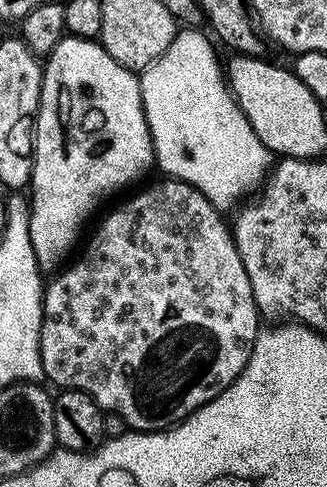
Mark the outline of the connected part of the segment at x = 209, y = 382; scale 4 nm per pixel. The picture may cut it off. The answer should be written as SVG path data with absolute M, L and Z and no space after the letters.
M161 177L161 182L156 182L153 186L148 186L145 190L137 192L133 198L125 200L121 206L116 206L100 223L96 226L96 231L88 238L88 243L84 246L84 255L77 262L69 261L55 275L56 278L50 281L44 288L44 319L42 320L42 328L40 329L40 359L42 360L42 368L44 369L44 378L52 381L56 388L60 390L81 390L89 394L93 400L99 404L101 410L109 414L120 414L122 420L126 420L129 428L136 432L145 430L167 430L170 426L177 426L179 422L189 418L198 408L202 408L210 400L214 400L214 396L218 396L226 388L230 388L230 384L234 384L234 380L242 372L242 368L246 368L246 364L250 360L250 352L252 346L256 343L256 336L262 329L262 315L256 309L256 301L254 300L254 292L250 288L250 276L246 276L246 268L242 264L242 256L238 256L238 248L236 242L232 239L232 231L229 223L226 221L225 215L214 208L214 204L210 204L210 200L206 200L206 196L202 196L202 192L198 192L198 188L194 188L190 184L178 181L177 178Z

